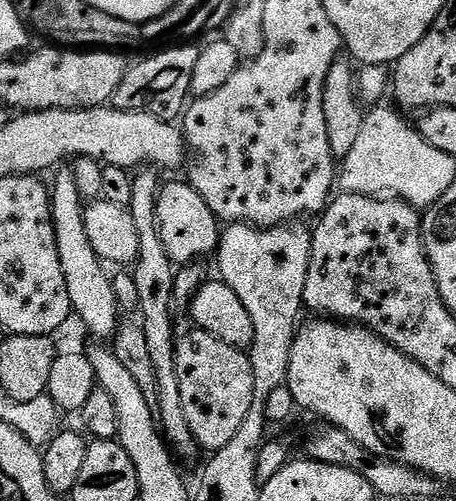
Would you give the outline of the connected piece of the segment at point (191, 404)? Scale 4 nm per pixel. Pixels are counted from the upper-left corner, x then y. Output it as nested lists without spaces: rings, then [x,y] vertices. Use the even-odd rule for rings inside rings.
[[[192,329],[177,340],[177,372],[179,373],[179,394],[183,396],[183,413],[187,413],[187,425],[191,425],[191,433],[195,433],[198,448],[212,453],[223,449],[231,437],[239,430],[239,425],[247,418],[247,409],[251,409],[253,400],[253,378],[248,354],[240,347],[227,345],[227,341],[219,341],[219,337],[211,337],[211,333],[200,329]]]

